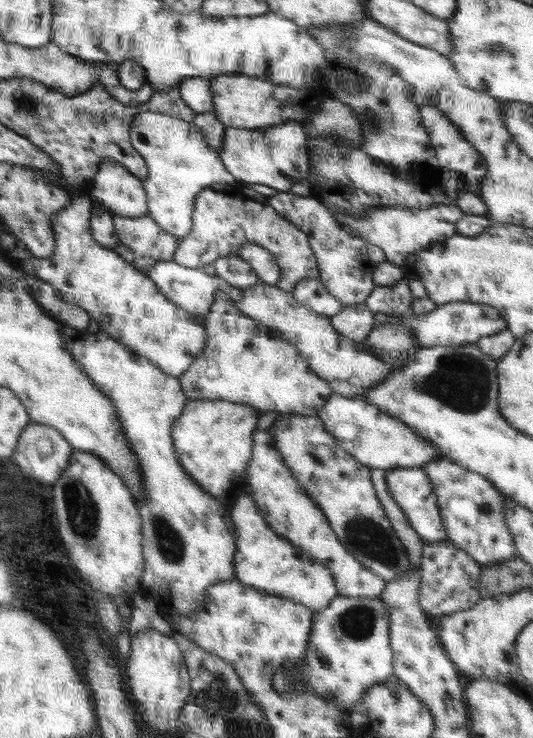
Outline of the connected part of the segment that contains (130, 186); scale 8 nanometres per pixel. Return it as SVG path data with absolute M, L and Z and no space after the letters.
M110 157L100 161L91 197L102 201L112 215L139 217L147 214L147 196L142 180Z

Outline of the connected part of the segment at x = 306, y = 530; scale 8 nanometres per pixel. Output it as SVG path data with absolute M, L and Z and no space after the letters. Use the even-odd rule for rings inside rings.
M268 427L254 430L252 458L248 460L248 489L245 494L250 493L264 515L270 529L278 535L286 537L288 541L302 551L308 553L314 561L326 565L334 577L338 595L357 597L378 597L387 583L376 576L371 570L354 559L352 553L340 544L336 533L332 531L324 511L312 501L312 497L300 487L300 483L294 479L290 467L284 463L282 453L277 450L275 436Z

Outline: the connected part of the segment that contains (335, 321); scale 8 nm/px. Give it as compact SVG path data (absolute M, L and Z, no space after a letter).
M364 303L346 305L339 314L328 318L338 334L354 341L364 341L373 332L376 321Z

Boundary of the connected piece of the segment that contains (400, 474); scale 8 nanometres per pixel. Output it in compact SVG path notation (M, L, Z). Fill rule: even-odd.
M422 467L386 469L386 485L394 501L402 507L410 526L418 533L425 544L446 541L446 527L442 526L440 507L436 503L436 493L432 490L432 481Z

